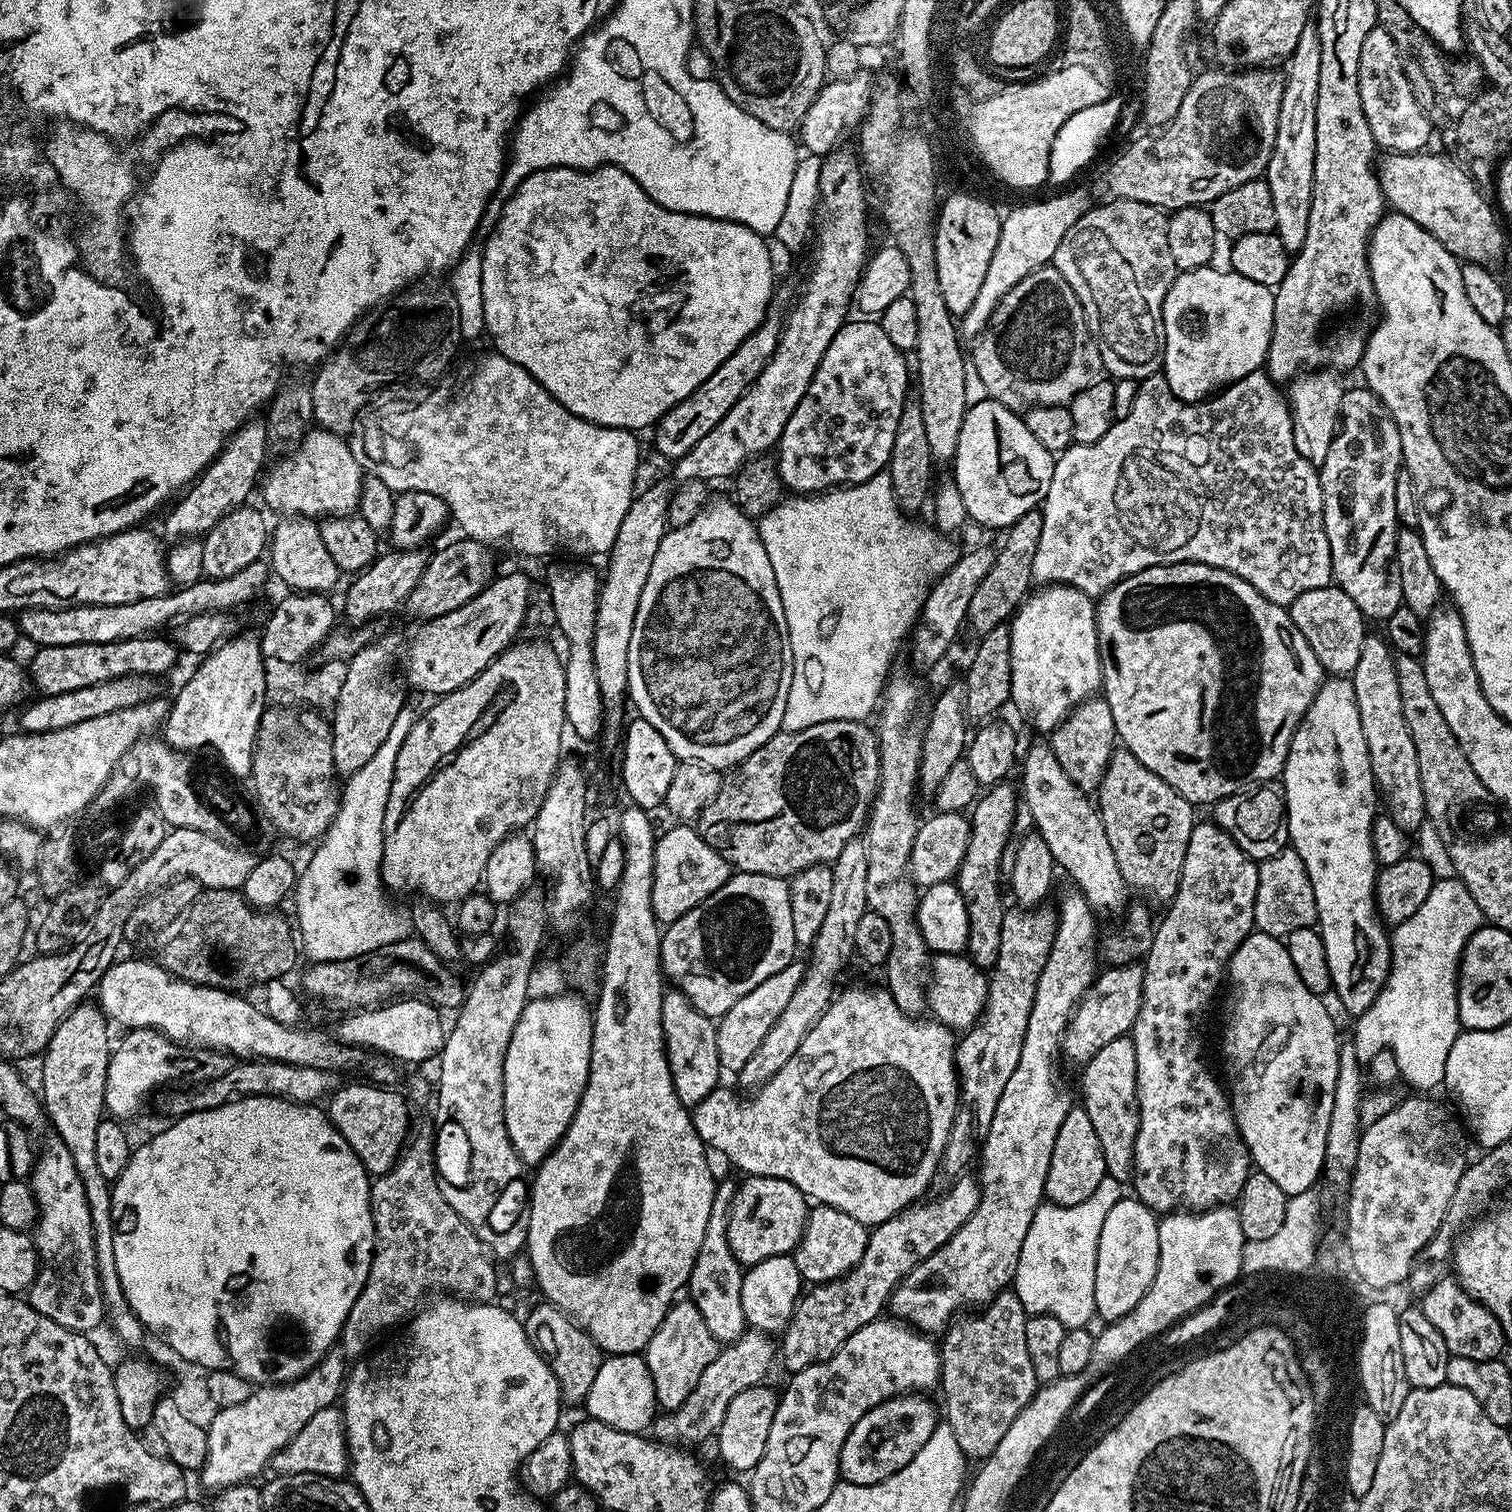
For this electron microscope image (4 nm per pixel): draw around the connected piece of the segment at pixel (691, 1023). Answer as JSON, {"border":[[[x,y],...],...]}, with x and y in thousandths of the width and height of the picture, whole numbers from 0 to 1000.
{"border":[[[446,655],[440,655],[437,670],[439,682],[439,696],[442,698],[446,721],[453,733],[460,733],[477,716],[474,677],[472,673],[465,672],[450,656]]]}

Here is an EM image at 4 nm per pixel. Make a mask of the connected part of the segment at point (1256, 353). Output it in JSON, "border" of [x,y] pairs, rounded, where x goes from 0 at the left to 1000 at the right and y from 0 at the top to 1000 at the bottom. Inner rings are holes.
{"border":[[[804,177],[780,180],[770,198],[769,248],[775,260],[785,267],[798,265],[816,252],[834,245],[843,218],[842,191]]]}

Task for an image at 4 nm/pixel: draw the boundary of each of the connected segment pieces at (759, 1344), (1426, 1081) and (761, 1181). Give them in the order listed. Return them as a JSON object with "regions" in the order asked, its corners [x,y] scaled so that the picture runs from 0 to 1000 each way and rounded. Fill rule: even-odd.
{"regions":[[[[493,880],[484,888],[478,890],[474,894],[472,901],[464,906],[464,911],[462,911],[462,917],[456,919],[456,925],[451,927],[451,930],[435,936],[431,940],[430,947],[437,955],[442,956],[458,956],[465,952],[470,953],[478,943],[478,937],[480,935],[483,927],[491,919],[496,919],[506,912],[508,904],[511,902],[511,897],[514,896],[515,892],[511,884],[507,881]]],[[[950,581],[947,585],[946,591],[943,591],[943,597],[930,607],[930,610],[923,612],[920,614],[921,638],[918,642],[918,649],[910,658],[910,662],[901,667],[897,675],[897,697],[900,700],[907,700],[912,697],[911,690],[922,697],[925,702],[926,714],[934,720],[940,720],[940,723],[946,723],[946,720],[952,720],[956,710],[956,700],[959,700],[959,692],[962,692],[964,685],[967,682],[964,671],[964,660],[963,659],[963,649],[966,642],[966,632],[971,621],[980,613],[980,606],[978,602],[978,597],[972,594],[972,589],[966,582]]],[[[495,778],[492,779],[489,786],[488,783],[488,785],[485,788],[484,796],[481,799],[480,819],[485,832],[490,837],[497,837],[507,832],[526,829],[527,823],[532,818],[532,810],[534,808],[535,801],[535,794],[532,789],[528,787],[528,784],[525,784],[517,779],[509,779],[509,778]]]]}

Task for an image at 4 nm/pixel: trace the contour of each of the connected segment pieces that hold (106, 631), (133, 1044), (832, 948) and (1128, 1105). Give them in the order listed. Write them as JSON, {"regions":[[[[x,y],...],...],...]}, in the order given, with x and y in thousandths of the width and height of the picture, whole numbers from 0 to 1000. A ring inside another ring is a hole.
{"regions":[[[[173,369],[165,372],[163,377],[157,377],[152,382],[142,384],[134,382],[124,388],[112,391],[110,394],[94,396],[91,398],[83,398],[81,401],[49,401],[48,402],[17,402],[12,407],[12,418],[14,421],[22,423],[24,429],[33,427],[52,427],[65,425],[78,425],[92,421],[105,419],[105,415],[110,416],[114,411],[122,407],[130,407],[134,405],[153,405],[153,402],[164,399],[179,384],[179,373]],[[114,410],[114,411],[113,411]],[[112,412],[112,413],[111,413]],[[111,413],[111,413],[110,413]]],[[[88,680],[83,682],[81,685],[79,691],[77,690],[73,694],[69,729],[71,737],[80,742],[85,742],[85,741],[89,740],[92,737],[95,727],[100,722],[103,722],[105,720],[110,719],[110,717],[116,717],[114,718],[137,718],[151,710],[155,703],[154,699],[149,696],[143,696],[141,693],[131,693],[118,690],[116,688],[108,685],[106,683],[103,683],[101,680]]],[[[567,554],[560,557],[557,565],[550,572],[552,589],[549,589],[549,600],[546,601],[546,607],[544,609],[544,615],[538,620],[536,625],[537,636],[534,636],[532,641],[532,646],[525,655],[525,660],[522,660],[520,668],[515,673],[515,676],[509,680],[509,684],[504,687],[501,694],[494,701],[493,705],[491,705],[488,710],[489,717],[494,721],[499,721],[504,719],[530,692],[532,685],[540,678],[544,670],[547,668],[552,661],[553,647],[556,642],[560,638],[561,634],[565,632],[565,615],[567,615],[567,607],[575,603],[573,597],[573,570],[574,569],[574,559],[571,555]]],[[[748,685],[737,687],[733,691],[729,692],[720,704],[716,704],[714,712],[714,725],[716,732],[721,737],[721,742],[724,745],[724,750],[726,753],[726,758],[729,758],[730,774],[732,777],[741,782],[745,781],[749,777],[749,767],[750,766],[750,755],[753,750],[753,731],[751,731],[751,698]]]]}

